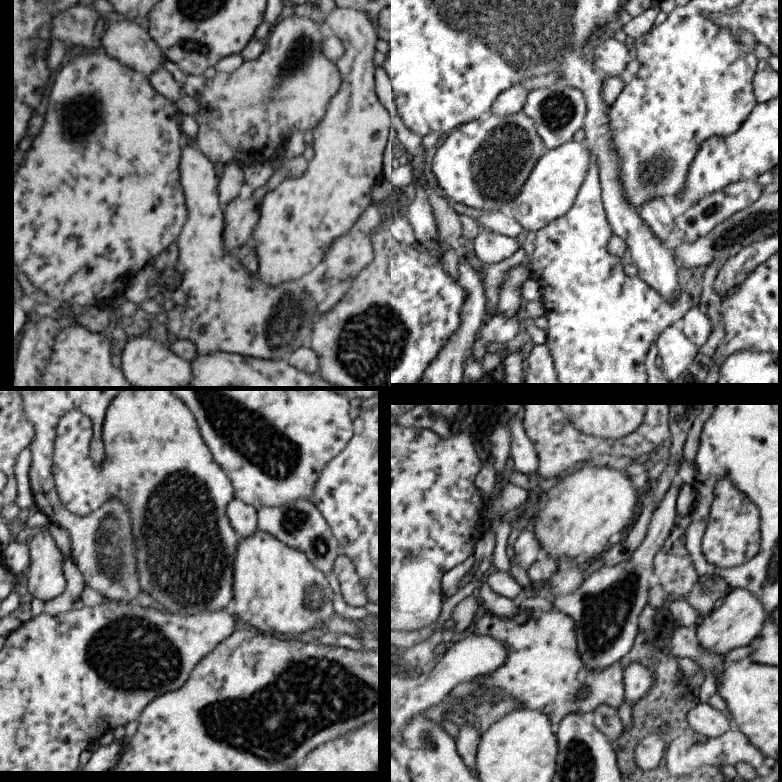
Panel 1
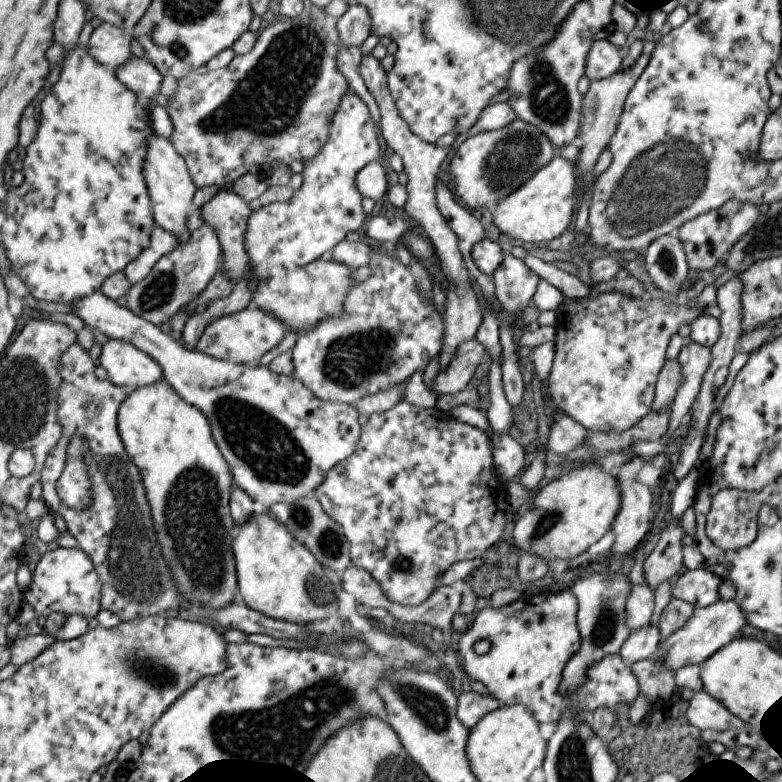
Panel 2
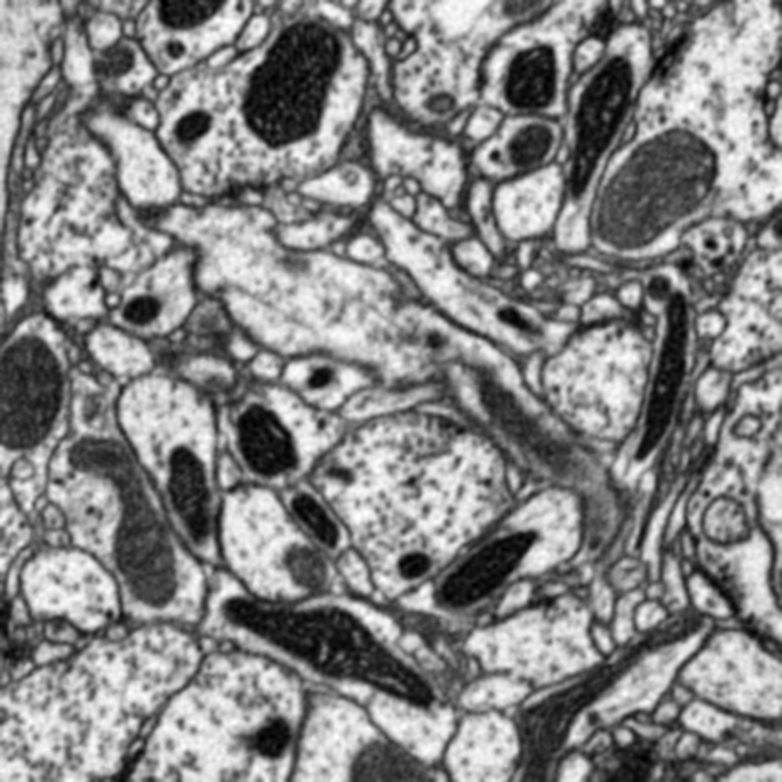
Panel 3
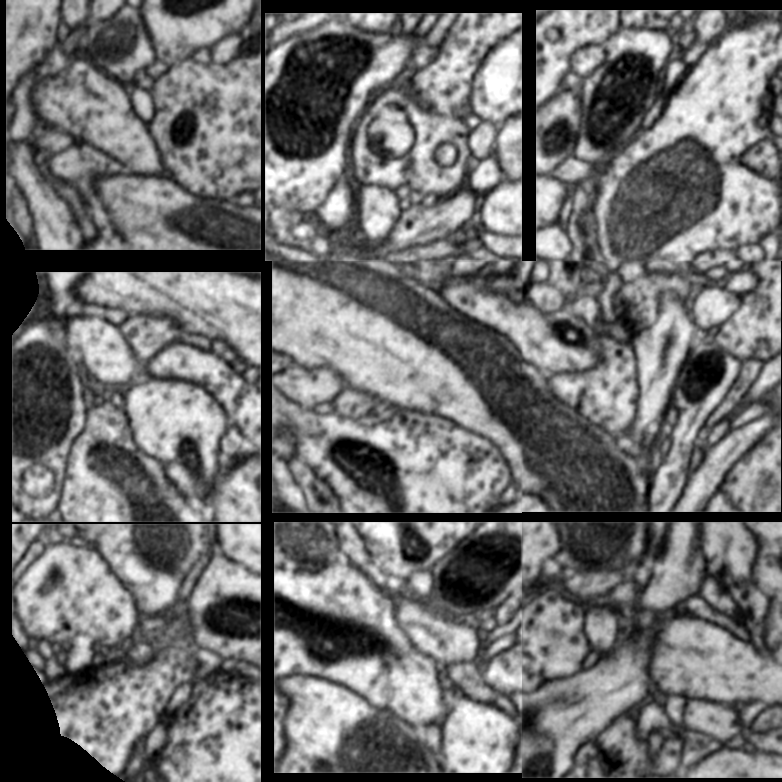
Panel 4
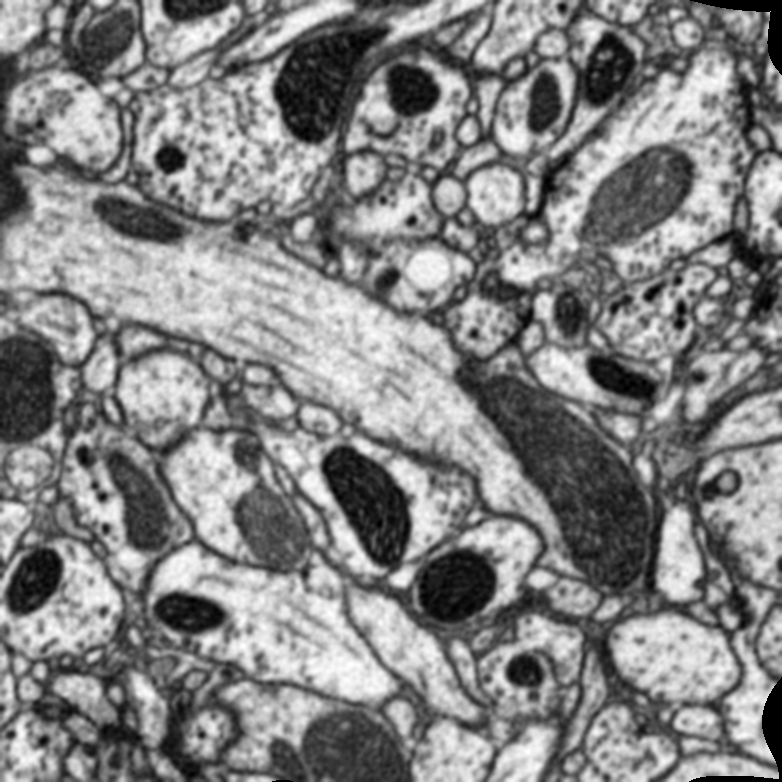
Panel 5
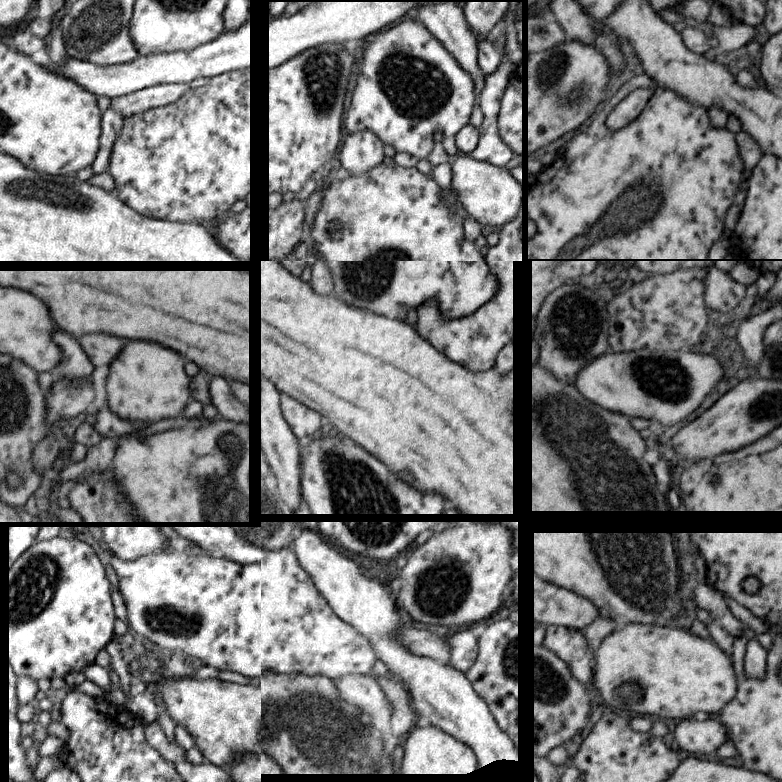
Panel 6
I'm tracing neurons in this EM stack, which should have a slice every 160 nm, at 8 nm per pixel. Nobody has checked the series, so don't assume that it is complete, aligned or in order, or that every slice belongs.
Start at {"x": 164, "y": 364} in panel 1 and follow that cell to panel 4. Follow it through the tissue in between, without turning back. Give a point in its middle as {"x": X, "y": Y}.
{"x": 106, "y": 356}

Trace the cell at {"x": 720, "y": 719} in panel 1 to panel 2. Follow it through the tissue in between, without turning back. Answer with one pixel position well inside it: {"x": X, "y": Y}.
{"x": 703, "y": 711}

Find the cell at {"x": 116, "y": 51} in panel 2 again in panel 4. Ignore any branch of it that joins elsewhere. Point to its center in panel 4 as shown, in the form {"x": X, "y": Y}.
{"x": 106, "y": 0}

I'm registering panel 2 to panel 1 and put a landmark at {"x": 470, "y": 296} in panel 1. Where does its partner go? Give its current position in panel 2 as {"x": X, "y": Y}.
{"x": 474, "y": 305}

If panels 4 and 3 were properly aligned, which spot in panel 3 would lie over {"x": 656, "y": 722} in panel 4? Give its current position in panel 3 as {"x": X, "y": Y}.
{"x": 657, "y": 727}

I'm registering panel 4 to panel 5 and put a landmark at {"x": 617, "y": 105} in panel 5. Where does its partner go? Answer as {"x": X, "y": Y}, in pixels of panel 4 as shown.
{"x": 631, "y": 115}

